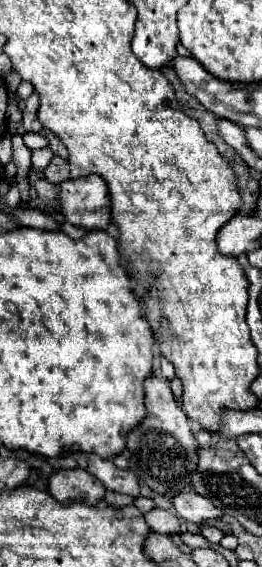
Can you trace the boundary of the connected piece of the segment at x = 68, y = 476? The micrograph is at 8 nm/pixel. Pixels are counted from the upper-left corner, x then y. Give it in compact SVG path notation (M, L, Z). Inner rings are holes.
M84 469L58 471L48 481L48 491L60 503L82 501L86 505L96 505L104 499L104 485Z

